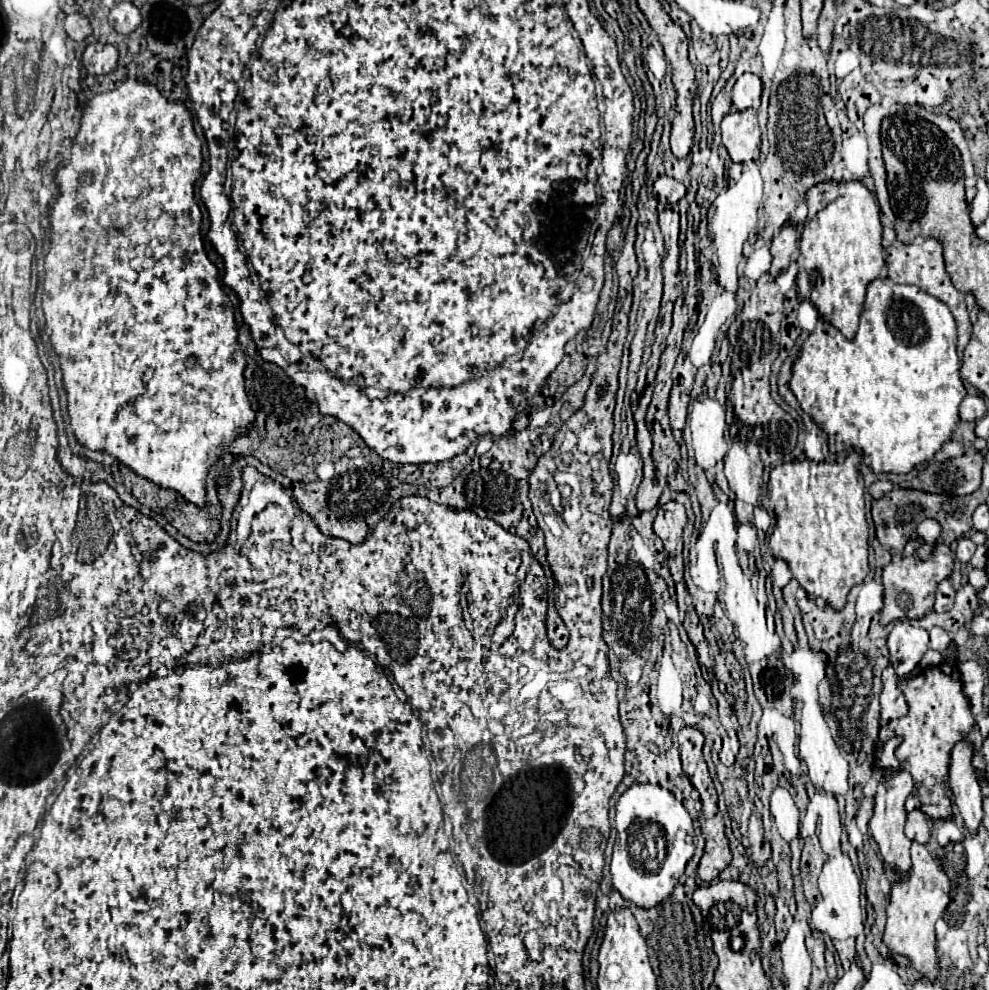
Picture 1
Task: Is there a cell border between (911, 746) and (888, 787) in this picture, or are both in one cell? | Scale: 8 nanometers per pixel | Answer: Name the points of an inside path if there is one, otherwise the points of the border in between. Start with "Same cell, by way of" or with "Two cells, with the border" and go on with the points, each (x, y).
Two cells, with the border (894, 737), (902, 738), (901, 745), (896, 749), (895, 754), (901, 763), (902, 769), (911, 773), (914, 782)

